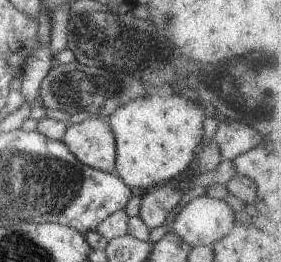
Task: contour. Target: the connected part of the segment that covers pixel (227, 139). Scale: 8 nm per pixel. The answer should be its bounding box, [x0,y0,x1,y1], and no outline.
[212,120,265,161]

